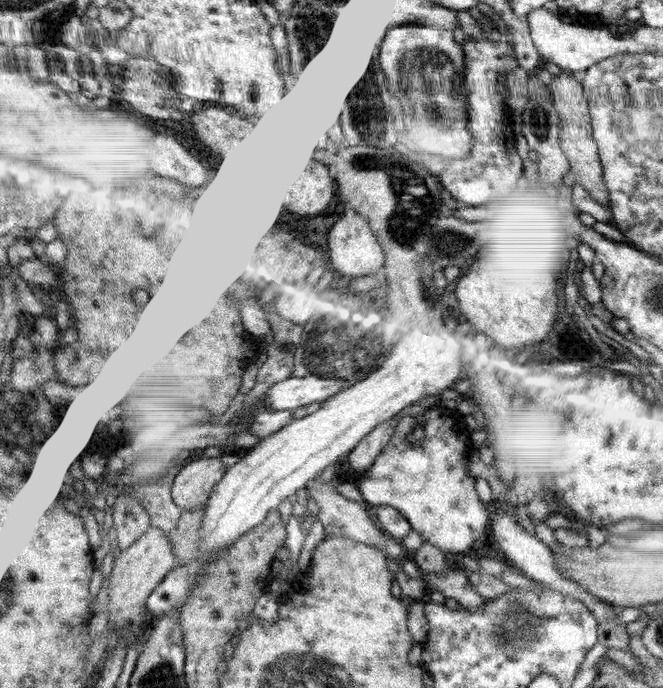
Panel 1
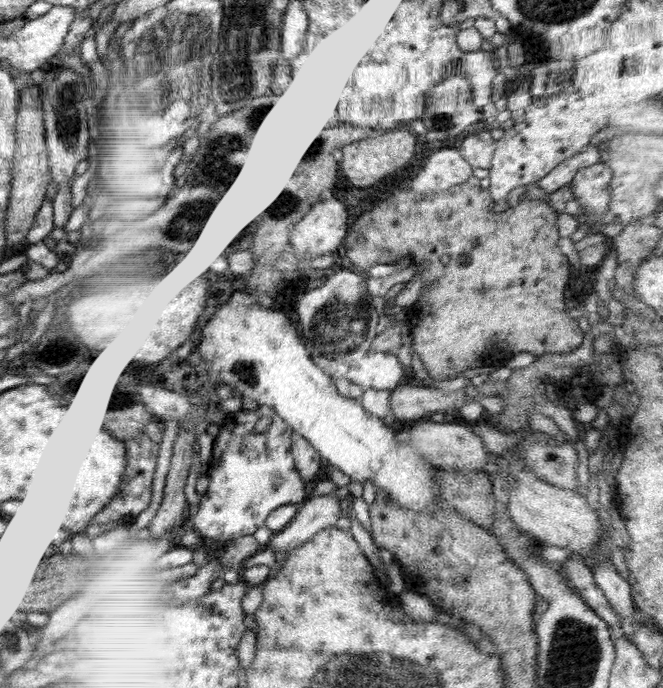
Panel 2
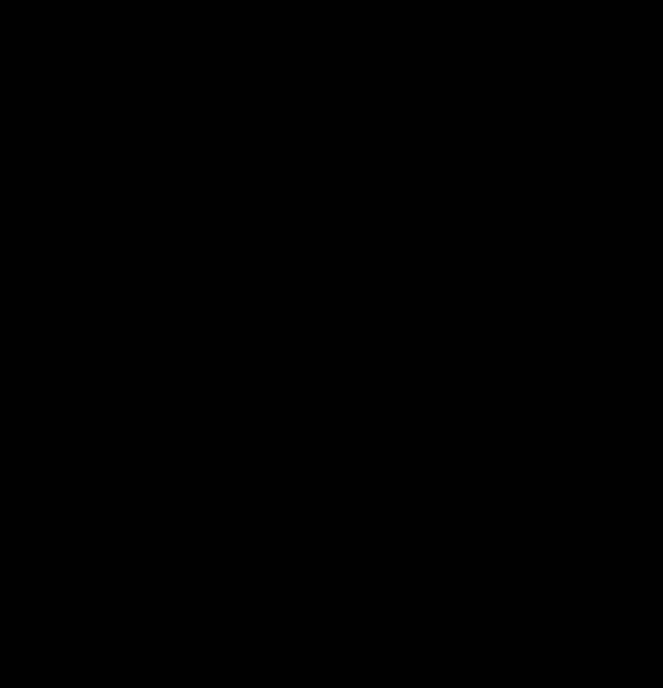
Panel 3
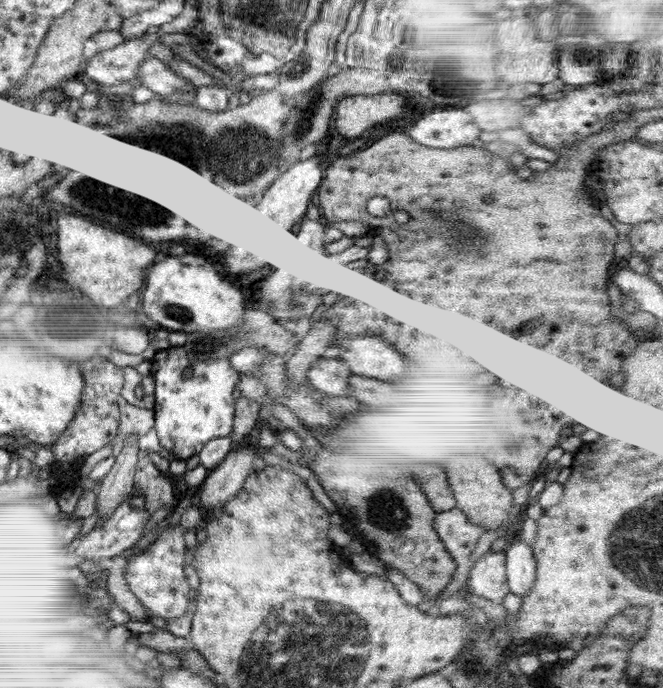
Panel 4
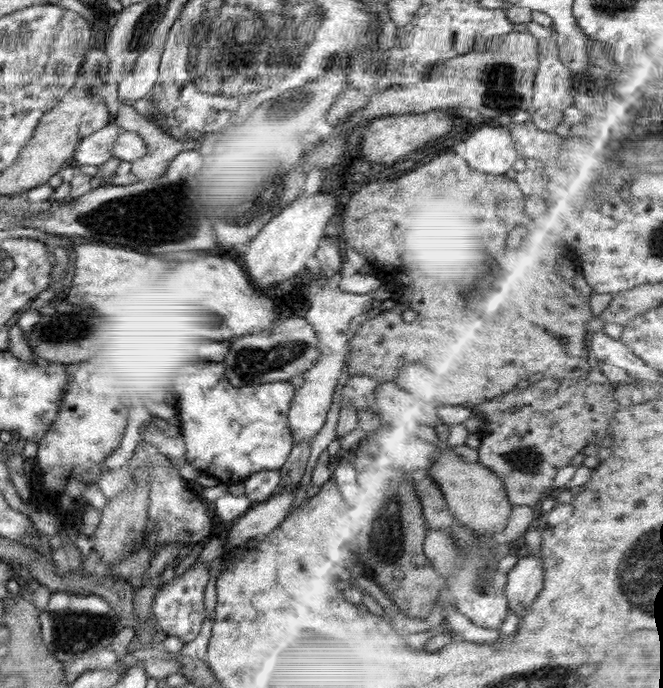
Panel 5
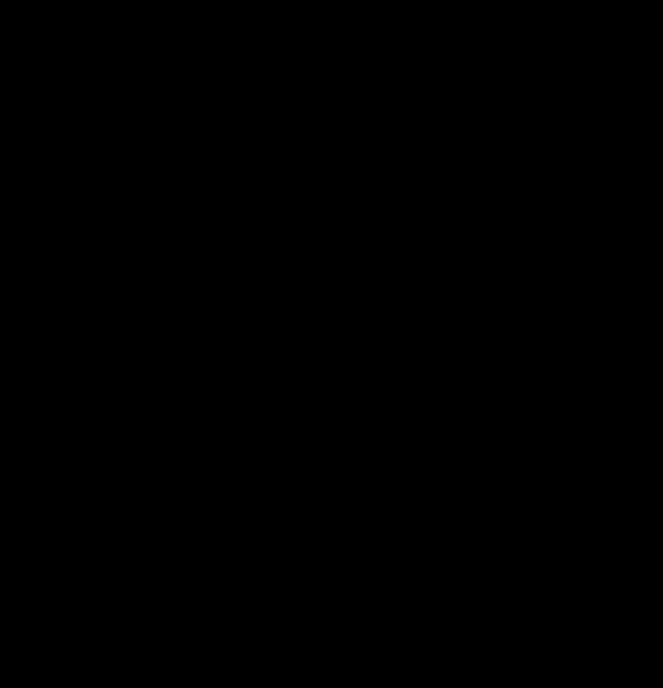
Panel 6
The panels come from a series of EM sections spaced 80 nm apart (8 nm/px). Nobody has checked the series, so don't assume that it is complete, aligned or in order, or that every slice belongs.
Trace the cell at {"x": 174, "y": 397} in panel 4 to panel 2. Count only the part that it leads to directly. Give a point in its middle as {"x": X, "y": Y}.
{"x": 251, "y": 477}

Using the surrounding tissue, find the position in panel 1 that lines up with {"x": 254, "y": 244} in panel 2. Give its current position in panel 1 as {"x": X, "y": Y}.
{"x": 423, "y": 265}

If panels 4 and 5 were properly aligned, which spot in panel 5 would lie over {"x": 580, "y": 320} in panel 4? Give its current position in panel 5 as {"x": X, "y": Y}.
{"x": 568, "y": 386}

